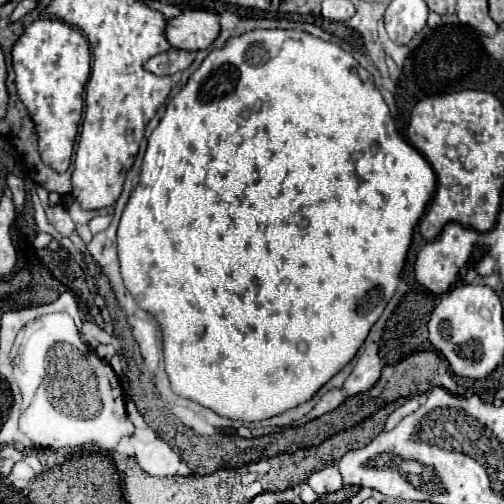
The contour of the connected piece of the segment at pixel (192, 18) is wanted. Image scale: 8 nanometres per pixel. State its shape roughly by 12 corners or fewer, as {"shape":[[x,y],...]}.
{"shape":[[185,9],[170,18],[166,40],[204,50],[220,32],[218,14]]}

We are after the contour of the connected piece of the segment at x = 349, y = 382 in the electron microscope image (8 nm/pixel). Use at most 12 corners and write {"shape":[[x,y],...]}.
{"shape":[[364,344],[342,386],[348,396],[380,378],[378,346]]}

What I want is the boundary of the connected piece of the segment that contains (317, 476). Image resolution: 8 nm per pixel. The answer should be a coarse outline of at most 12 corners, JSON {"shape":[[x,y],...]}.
{"shape":[[326,466],[308,478],[312,490],[322,496],[344,486],[336,466]]}

